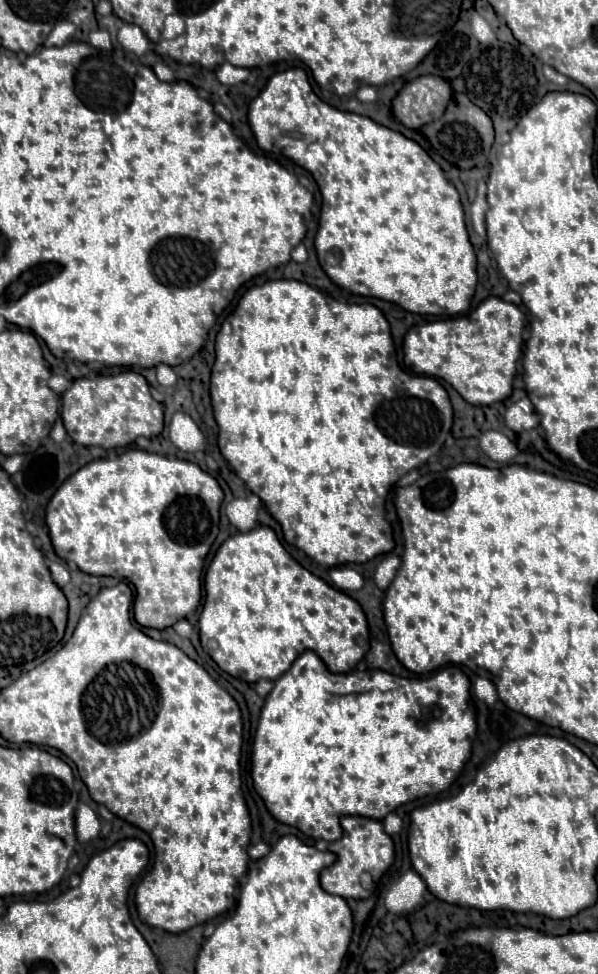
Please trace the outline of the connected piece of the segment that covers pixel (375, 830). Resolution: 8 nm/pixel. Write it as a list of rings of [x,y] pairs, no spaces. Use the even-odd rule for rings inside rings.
[[[341,817],[341,827],[343,827],[343,837],[329,845],[329,851],[337,855],[337,861],[321,871],[321,887],[327,893],[345,899],[367,899],[371,891],[361,885],[361,875],[369,873],[373,877],[373,883],[381,879],[385,869],[393,863],[393,841],[389,835],[385,835],[383,823],[375,819]]]

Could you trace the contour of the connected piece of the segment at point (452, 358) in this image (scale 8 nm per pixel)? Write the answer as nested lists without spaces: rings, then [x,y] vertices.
[[[487,297],[475,311],[409,329],[403,339],[403,363],[415,375],[447,381],[467,403],[489,405],[511,395],[521,351],[523,313],[513,303]]]

